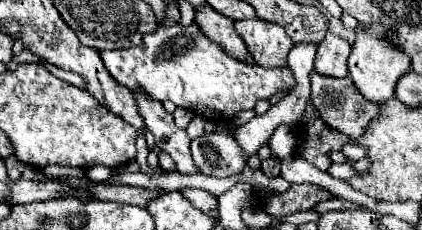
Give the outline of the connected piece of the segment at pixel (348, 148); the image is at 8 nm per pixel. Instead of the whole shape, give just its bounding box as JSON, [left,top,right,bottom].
[342,144,366,160]

